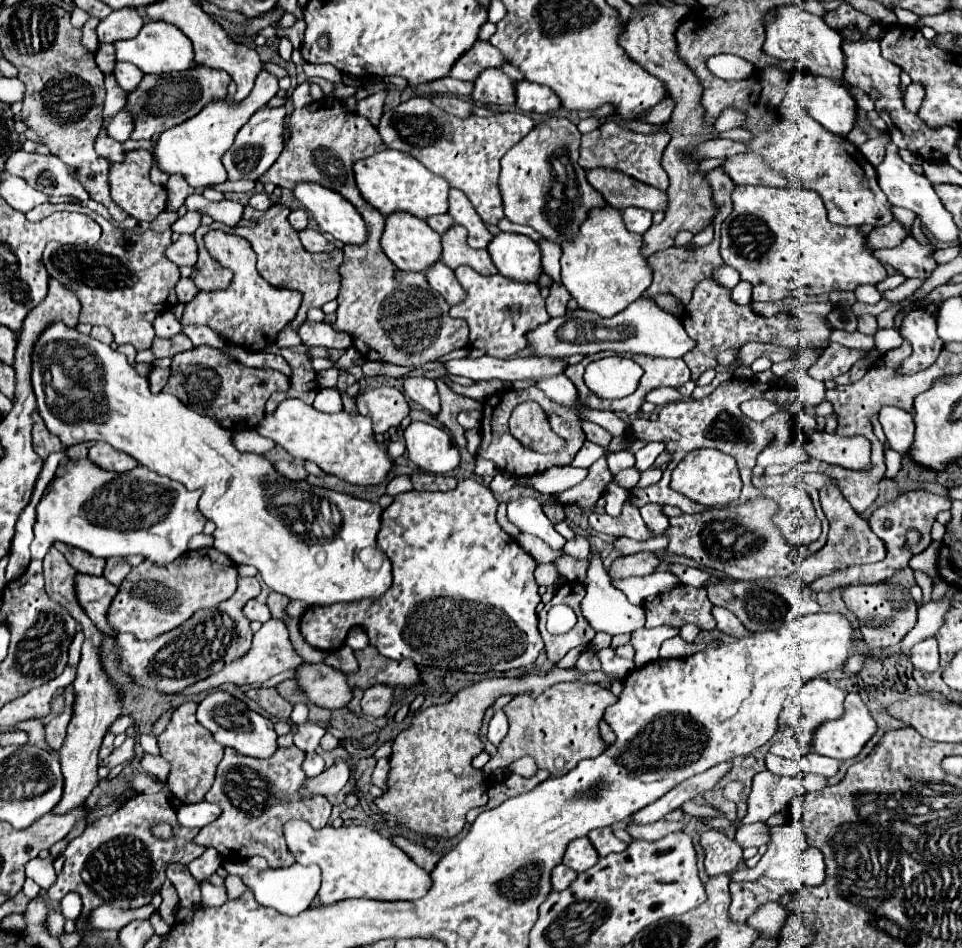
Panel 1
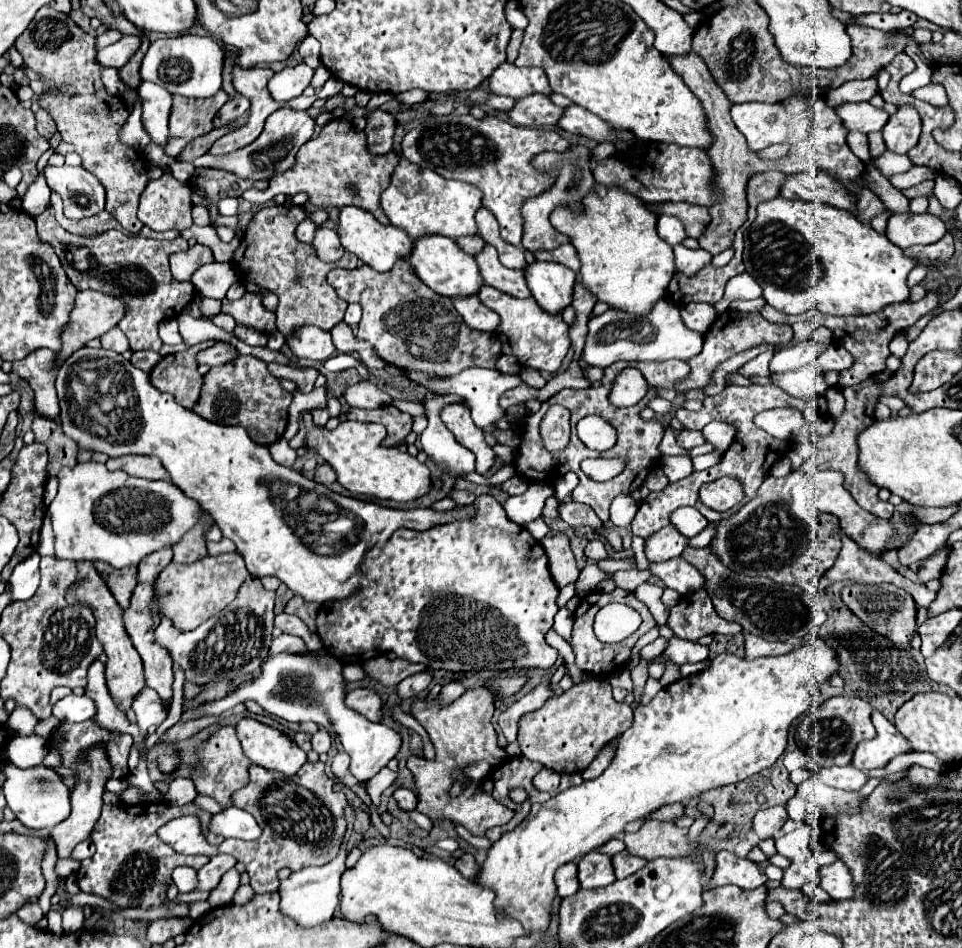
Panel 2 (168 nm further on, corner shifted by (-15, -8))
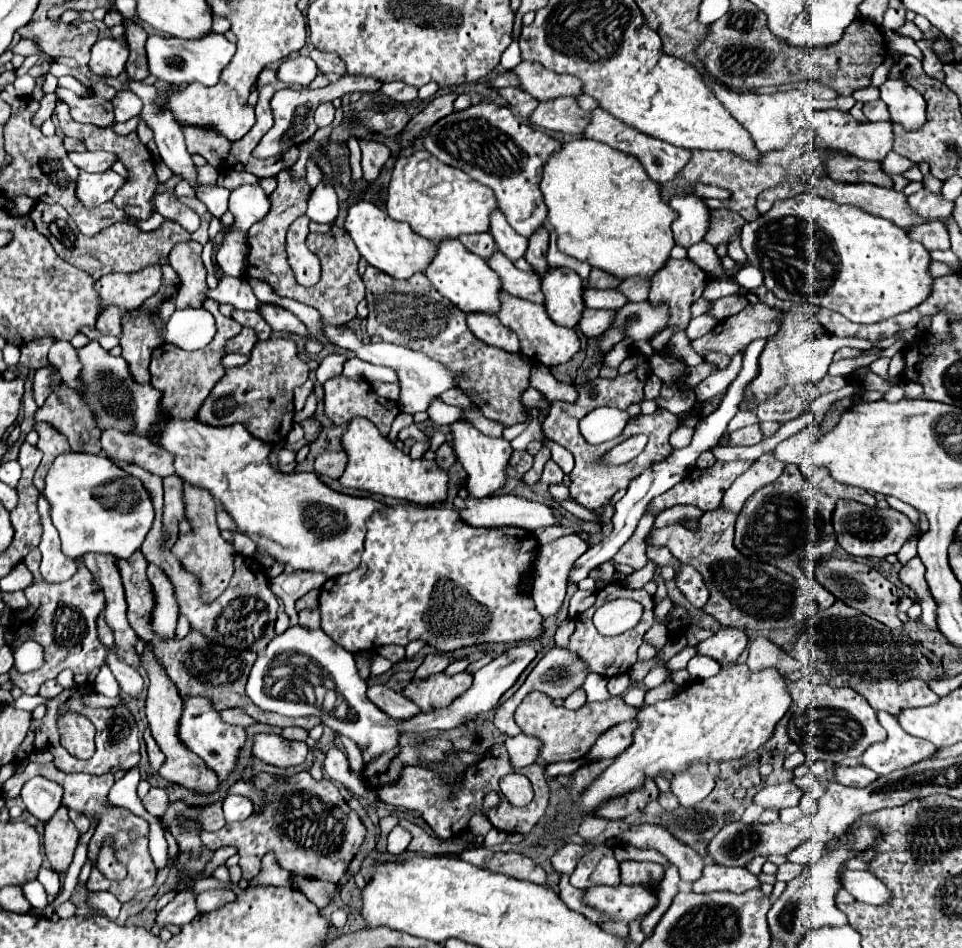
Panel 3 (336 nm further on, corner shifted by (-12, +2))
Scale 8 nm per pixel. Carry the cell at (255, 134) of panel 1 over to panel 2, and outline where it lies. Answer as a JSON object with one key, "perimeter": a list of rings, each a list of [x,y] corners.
{"perimeter":[[[277,109],[275,113],[269,115],[267,123],[265,123],[265,131],[261,133],[261,137],[257,141],[253,141],[251,145],[239,149],[237,153],[231,155],[214,156],[210,153],[198,157],[193,165],[195,168],[215,168],[225,169],[235,173],[241,179],[271,179],[277,173],[287,171],[293,163],[295,163],[295,155],[299,151],[301,145],[305,145],[315,129],[315,119],[307,113],[307,111],[295,111],[295,109]]]}

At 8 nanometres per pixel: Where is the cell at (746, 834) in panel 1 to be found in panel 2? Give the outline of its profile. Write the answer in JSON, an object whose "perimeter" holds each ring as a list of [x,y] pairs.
{"perimeter":[[[785,803],[761,809],[761,811],[757,811],[757,815],[753,819],[753,831],[761,839],[779,837],[781,835],[781,827],[783,827],[783,823],[787,819],[789,819],[789,815],[787,815],[787,805]]]}

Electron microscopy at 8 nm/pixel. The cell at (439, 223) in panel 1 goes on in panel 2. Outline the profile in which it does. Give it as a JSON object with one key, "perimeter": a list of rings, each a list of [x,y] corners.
{"perimeter":[[[471,235],[471,237],[459,237],[459,239],[457,239],[457,245],[459,245],[465,253],[475,255],[475,253],[479,253],[479,251],[483,249],[485,241],[483,241],[479,235]]]}

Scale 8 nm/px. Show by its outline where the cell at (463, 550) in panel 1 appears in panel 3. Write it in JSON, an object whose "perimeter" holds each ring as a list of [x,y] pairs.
{"perimeter":[[[392,505],[386,507],[384,511],[378,511],[368,519],[368,533],[364,541],[364,551],[362,551],[362,561],[360,567],[348,575],[340,575],[336,579],[328,579],[322,589],[320,589],[320,619],[322,619],[322,631],[336,641],[336,645],[344,647],[350,653],[362,653],[362,651],[372,651],[382,645],[408,645],[410,641],[424,641],[426,645],[434,647],[438,653],[452,653],[456,649],[472,647],[472,645],[482,645],[482,643],[518,643],[518,641],[536,641],[544,635],[542,629],[542,615],[536,611],[532,593],[526,589],[526,577],[528,571],[532,573],[534,561],[540,553],[540,545],[534,537],[534,533],[520,529],[520,527],[492,527],[492,529],[478,529],[472,527],[456,515],[452,509],[438,509],[438,507],[414,507],[414,505]]]}

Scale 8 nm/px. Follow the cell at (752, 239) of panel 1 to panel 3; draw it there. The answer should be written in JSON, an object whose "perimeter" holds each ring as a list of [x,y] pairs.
{"perimeter":[[[802,193],[800,199],[790,197],[776,201],[770,211],[754,221],[744,223],[740,241],[748,263],[762,271],[764,285],[778,299],[794,303],[814,303],[838,311],[854,323],[876,323],[916,307],[930,293],[930,255],[920,243],[910,241],[906,233],[906,229],[900,229],[876,215],[868,215],[858,207],[848,207],[812,193]]]}

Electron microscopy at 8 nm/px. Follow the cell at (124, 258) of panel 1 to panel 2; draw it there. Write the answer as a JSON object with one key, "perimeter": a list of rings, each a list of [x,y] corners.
{"perimeter":[[[51,207],[37,215],[35,221],[39,238],[53,245],[67,277],[79,291],[95,289],[109,295],[117,295],[127,305],[127,315],[119,321],[117,327],[127,335],[131,349],[159,351],[163,345],[163,341],[157,335],[159,323],[163,319],[177,317],[195,297],[195,287],[191,283],[175,281],[169,271],[169,255],[185,251],[189,247],[187,241],[183,237],[177,237],[173,241],[155,241],[145,237],[123,235],[115,229],[93,239],[85,239],[64,231],[55,221]]]}

